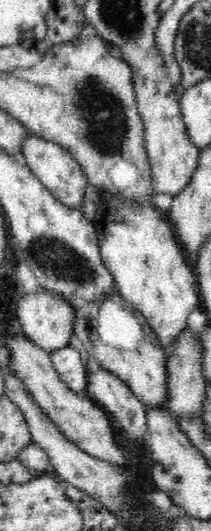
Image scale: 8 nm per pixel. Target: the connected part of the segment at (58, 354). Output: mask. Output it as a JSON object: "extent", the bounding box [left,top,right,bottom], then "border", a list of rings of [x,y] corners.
{"extent":[50,346,88,398],"border":[[[73,346],[57,348],[50,352],[52,364],[57,370],[57,375],[70,388],[78,393],[81,398],[88,397],[85,392],[88,385],[88,370],[85,365],[84,354]]]}

